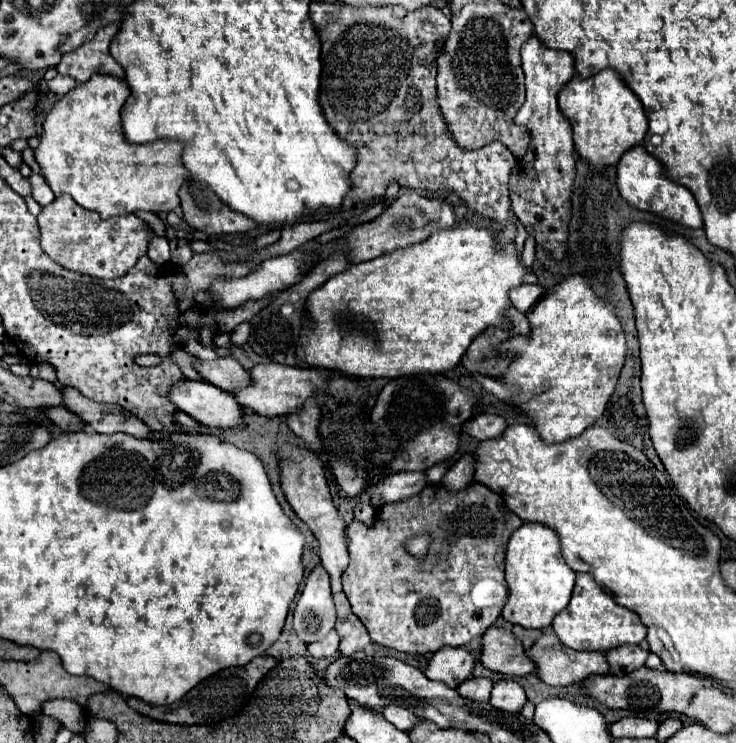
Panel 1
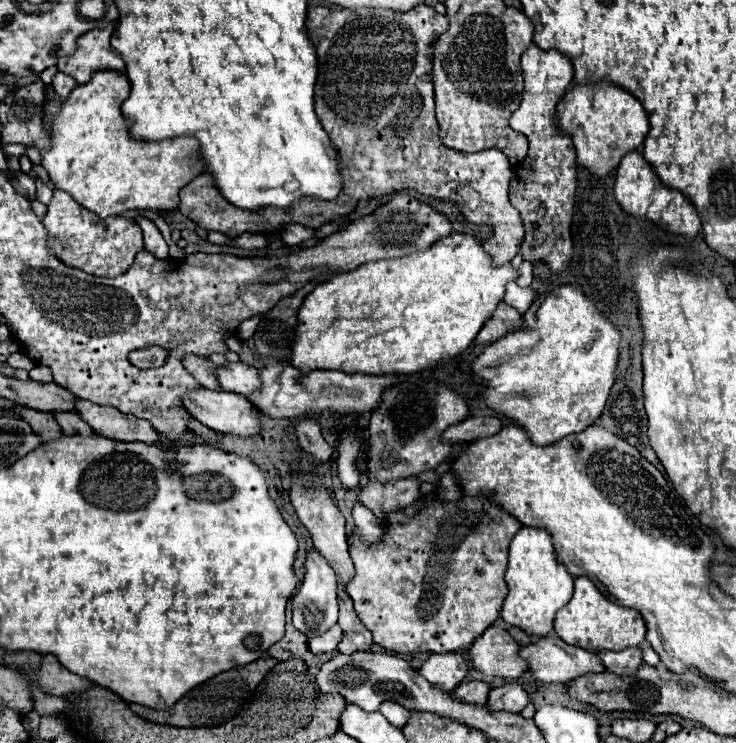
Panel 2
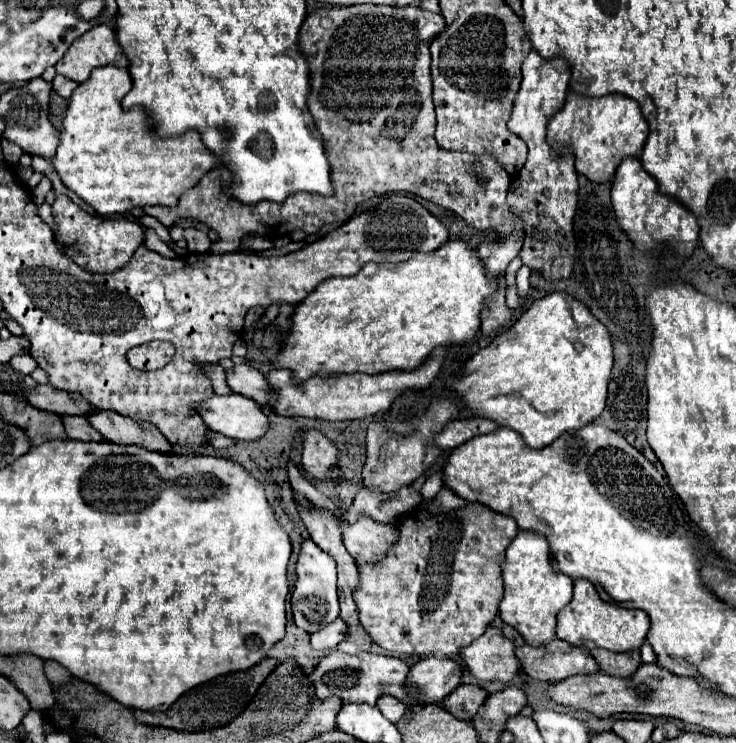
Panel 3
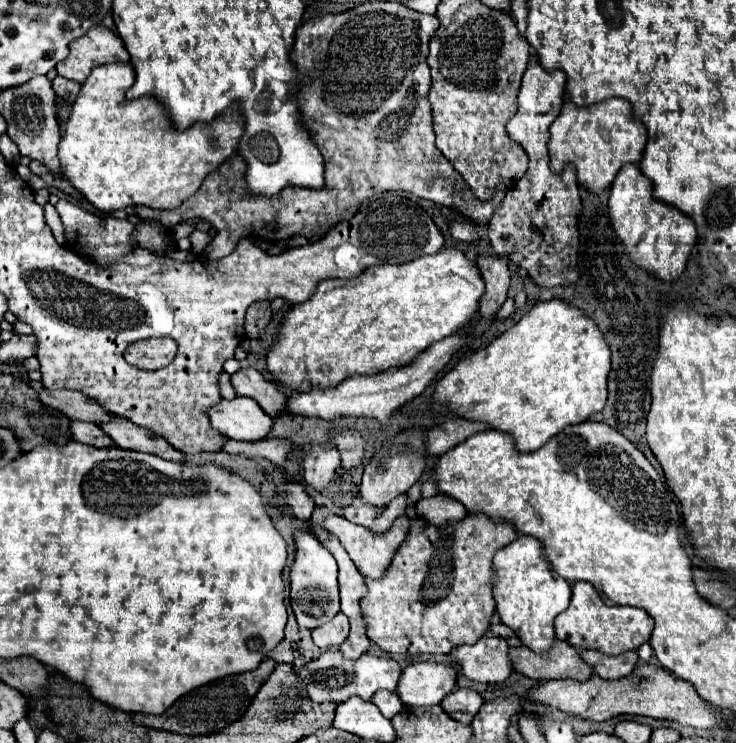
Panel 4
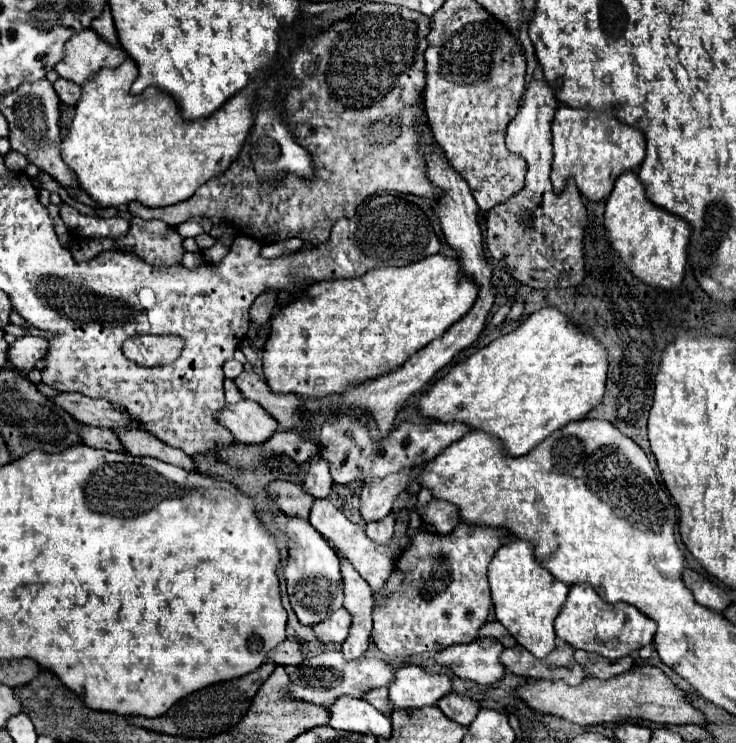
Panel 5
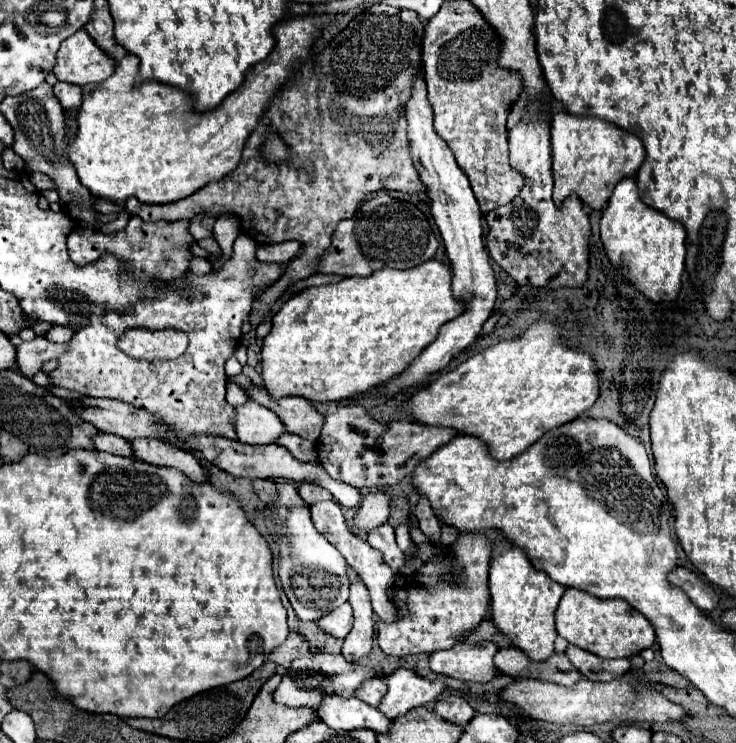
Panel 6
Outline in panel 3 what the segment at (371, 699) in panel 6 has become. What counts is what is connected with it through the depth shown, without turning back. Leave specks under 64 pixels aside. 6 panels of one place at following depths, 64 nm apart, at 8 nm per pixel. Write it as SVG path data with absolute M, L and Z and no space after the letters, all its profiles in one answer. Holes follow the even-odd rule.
M380 696L380 700L376 702L376 706L380 708L380 712L390 720L390 722L398 722L404 716L404 702L392 698L392 696Z

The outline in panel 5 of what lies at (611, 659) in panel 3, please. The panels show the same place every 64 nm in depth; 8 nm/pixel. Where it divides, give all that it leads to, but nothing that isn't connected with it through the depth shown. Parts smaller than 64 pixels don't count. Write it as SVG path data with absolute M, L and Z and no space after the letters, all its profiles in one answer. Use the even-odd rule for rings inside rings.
M574 650L574 660L584 668L586 676L594 676L600 680L608 680L624 670L630 670L634 660L630 656L618 660L618 662L610 662L604 656L592 654L592 652L584 652L584 650Z

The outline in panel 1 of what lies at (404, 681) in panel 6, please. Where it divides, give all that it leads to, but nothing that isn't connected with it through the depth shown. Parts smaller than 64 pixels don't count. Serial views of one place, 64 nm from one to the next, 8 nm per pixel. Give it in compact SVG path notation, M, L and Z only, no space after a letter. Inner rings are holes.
M442 648L428 662L424 674L430 680L444 682L450 688L458 688L464 680L472 676L474 656L464 648Z

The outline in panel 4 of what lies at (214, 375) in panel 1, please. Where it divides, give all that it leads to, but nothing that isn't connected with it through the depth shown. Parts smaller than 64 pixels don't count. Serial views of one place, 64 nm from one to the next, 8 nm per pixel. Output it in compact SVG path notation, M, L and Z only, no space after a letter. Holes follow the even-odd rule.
M242 368L240 372L232 374L232 386L238 396L248 396L256 400L268 416L276 418L284 414L284 400L288 394L266 380L256 368Z

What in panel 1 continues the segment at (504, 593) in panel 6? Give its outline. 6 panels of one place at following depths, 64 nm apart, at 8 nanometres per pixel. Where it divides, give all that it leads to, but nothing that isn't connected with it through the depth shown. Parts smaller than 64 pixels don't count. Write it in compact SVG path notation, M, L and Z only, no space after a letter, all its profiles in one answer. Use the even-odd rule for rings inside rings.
M522 524L508 542L506 552L506 582L510 588L502 618L510 624L542 630L552 624L554 616L568 606L574 588L574 572L562 558L556 532L544 524Z

